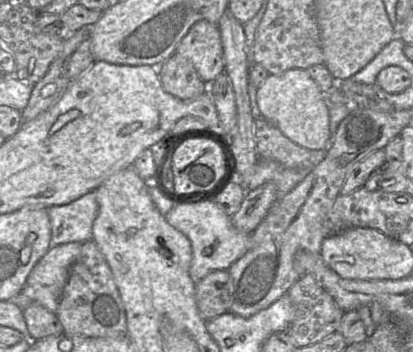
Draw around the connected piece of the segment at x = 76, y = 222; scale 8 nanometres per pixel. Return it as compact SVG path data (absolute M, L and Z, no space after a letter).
M95 191L66 204L47 208L51 223L51 245L92 240L92 226L98 214Z

